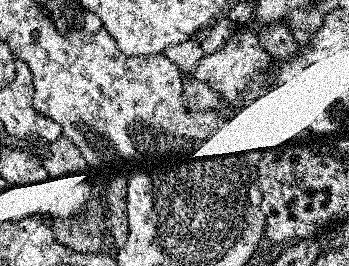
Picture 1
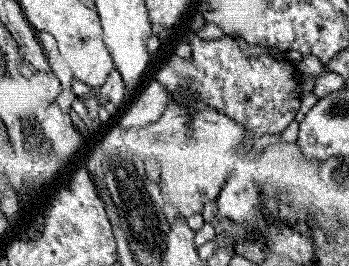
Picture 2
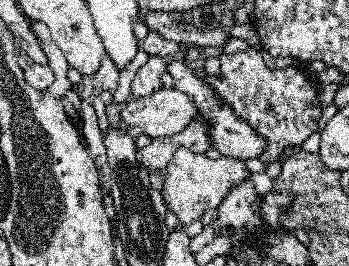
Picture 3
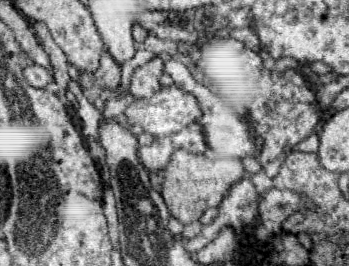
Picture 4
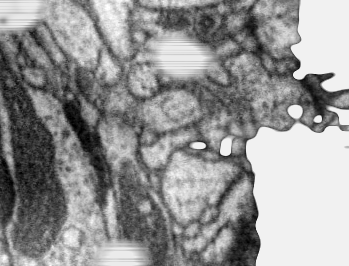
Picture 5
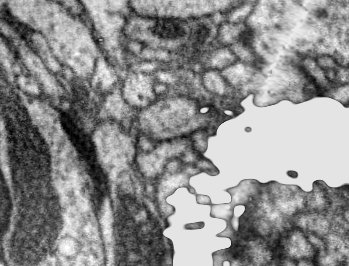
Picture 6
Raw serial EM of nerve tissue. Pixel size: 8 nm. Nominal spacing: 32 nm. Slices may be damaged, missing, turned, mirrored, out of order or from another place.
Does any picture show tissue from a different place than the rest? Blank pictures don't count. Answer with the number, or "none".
1

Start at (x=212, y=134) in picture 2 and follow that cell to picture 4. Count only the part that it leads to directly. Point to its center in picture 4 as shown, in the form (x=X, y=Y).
(x=226, y=134)

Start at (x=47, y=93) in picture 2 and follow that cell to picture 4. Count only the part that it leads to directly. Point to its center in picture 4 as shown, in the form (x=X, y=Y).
(x=35, y=76)

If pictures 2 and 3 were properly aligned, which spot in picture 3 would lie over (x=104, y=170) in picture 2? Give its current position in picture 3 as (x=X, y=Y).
(x=112, y=183)

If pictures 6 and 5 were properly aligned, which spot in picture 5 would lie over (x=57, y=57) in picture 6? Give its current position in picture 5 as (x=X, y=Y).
(x=61, y=48)

